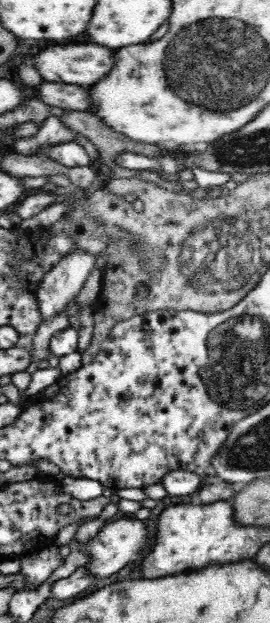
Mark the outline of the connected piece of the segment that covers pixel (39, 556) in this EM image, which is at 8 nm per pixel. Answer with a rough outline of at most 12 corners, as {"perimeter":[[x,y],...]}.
{"perimeter":[[57,545],[20,557],[28,587],[38,588],[64,564]]}

